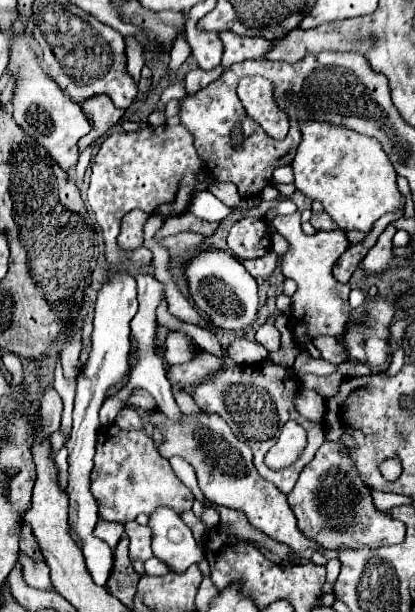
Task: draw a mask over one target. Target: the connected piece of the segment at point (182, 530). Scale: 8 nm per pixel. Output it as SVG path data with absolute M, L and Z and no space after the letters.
M159 507L149 519L149 527L153 531L153 553L167 563L171 571L181 573L205 559L203 547L195 543L189 527L173 509Z

